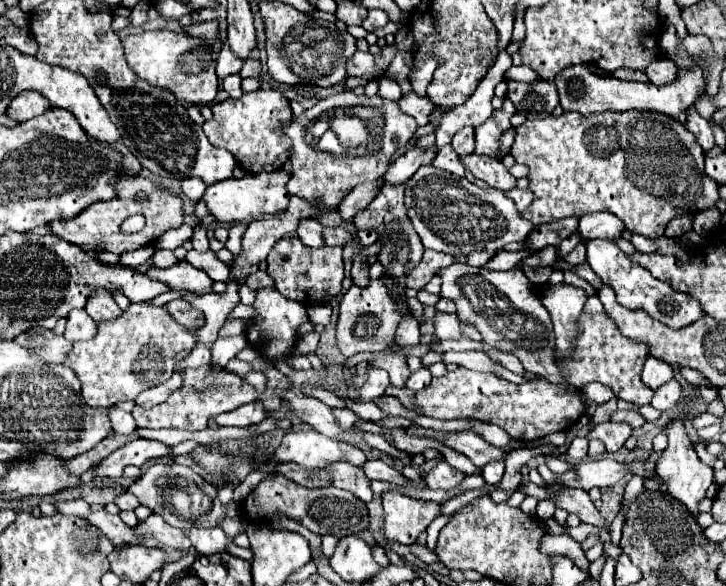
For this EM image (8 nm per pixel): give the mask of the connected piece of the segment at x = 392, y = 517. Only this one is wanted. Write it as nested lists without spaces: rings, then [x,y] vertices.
[[[399,492],[382,494],[383,526],[379,530],[385,542],[411,546],[417,536],[439,516],[441,504],[411,500]]]

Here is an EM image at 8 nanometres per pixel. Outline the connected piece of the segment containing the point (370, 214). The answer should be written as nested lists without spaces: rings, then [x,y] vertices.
[[[403,184],[399,186],[385,186],[379,196],[375,196],[375,200],[363,210],[363,212],[357,212],[355,218],[353,218],[357,230],[377,230],[379,234],[379,244],[381,244],[381,252],[377,254],[377,260],[383,264],[383,268],[395,268],[395,270],[389,270],[381,276],[381,280],[385,282],[387,290],[389,290],[389,296],[391,300],[395,300],[397,306],[405,306],[407,302],[407,296],[405,296],[405,280],[409,276],[409,272],[421,262],[423,258],[423,244],[415,232],[415,228],[409,224],[409,218],[407,218],[407,210],[405,210],[405,204],[403,204]]]

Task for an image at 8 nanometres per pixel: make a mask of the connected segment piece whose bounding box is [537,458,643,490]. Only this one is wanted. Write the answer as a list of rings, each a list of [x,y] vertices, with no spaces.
[[[599,458],[599,460],[585,460],[575,466],[571,474],[553,474],[545,464],[541,464],[539,474],[547,484],[559,484],[559,486],[571,486],[571,488],[607,488],[615,482],[619,482],[627,472],[633,474],[643,474],[643,462],[633,462],[629,464],[619,464],[609,458]]]

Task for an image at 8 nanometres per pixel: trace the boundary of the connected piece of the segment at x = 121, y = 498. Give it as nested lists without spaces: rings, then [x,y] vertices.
[[[123,492],[115,498],[115,504],[119,506],[119,510],[135,510],[139,506],[139,500],[131,496],[131,492]]]

